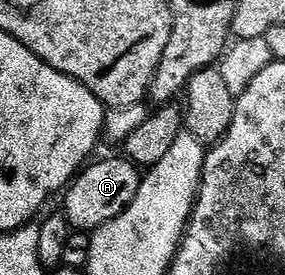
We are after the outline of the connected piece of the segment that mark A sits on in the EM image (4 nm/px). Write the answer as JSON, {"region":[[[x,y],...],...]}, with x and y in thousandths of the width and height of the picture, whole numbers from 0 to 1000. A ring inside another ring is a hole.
{"region":[[[439,567],[358,575],[347,589],[326,589],[319,585],[249,658],[225,705],[232,716],[232,753],[225,753],[232,796],[242,800],[249,825],[274,844],[326,844],[372,822],[393,800],[407,800],[456,753],[463,727],[477,727],[477,698],[505,644],[502,622]]]}

